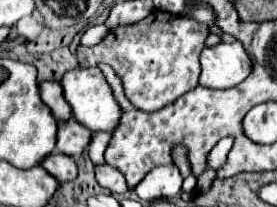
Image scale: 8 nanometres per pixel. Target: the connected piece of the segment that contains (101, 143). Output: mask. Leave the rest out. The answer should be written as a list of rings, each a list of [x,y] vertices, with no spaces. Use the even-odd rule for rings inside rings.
[[[97,132],[93,134],[93,140],[91,140],[91,146],[87,148],[89,150],[89,156],[93,160],[95,166],[103,166],[105,160],[103,160],[103,154],[107,150],[107,144],[109,144],[109,134],[107,132]]]

